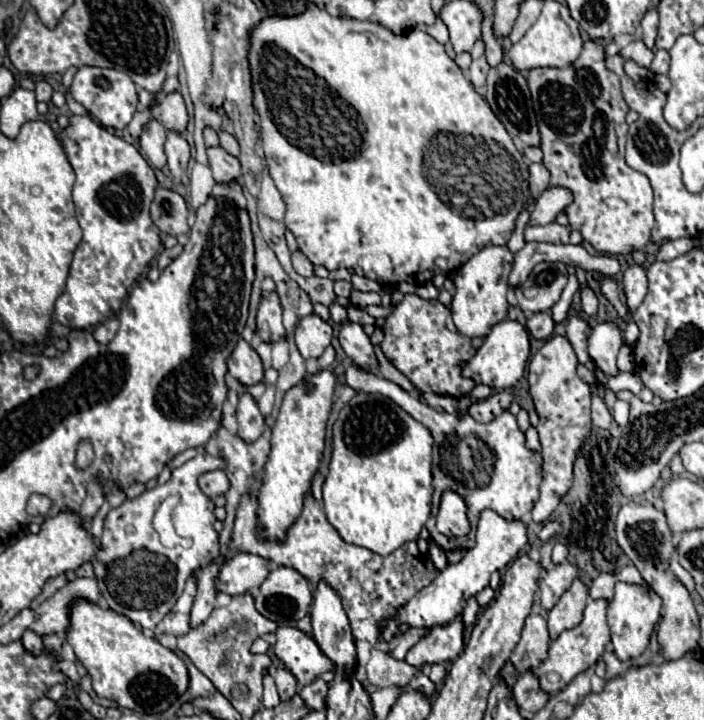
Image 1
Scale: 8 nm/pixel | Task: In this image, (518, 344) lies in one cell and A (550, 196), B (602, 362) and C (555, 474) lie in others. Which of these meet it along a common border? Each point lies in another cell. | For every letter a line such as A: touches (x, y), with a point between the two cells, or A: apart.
A: apart
B: apart
C: touches (527, 362)

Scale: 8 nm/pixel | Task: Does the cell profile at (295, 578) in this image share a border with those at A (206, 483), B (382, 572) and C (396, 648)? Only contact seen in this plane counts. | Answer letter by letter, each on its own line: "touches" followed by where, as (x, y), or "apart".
A: apart
B: touches (296, 570)
C: apart

